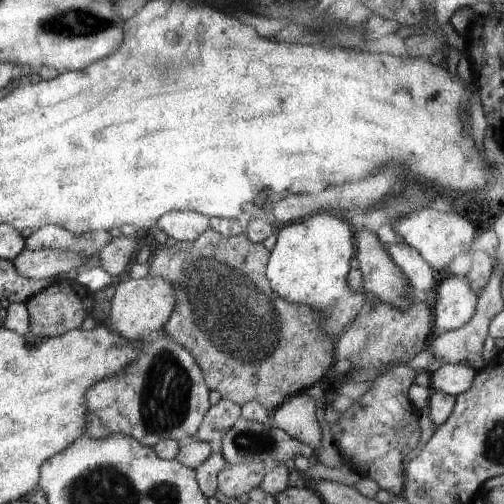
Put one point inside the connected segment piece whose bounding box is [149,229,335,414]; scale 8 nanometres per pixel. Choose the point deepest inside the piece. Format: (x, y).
(251, 345)

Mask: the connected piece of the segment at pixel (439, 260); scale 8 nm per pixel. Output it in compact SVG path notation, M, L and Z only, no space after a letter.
M431 205L416 210L404 218L390 219L392 229L404 240L408 246L416 249L418 254L428 262L433 270L447 272L448 264L462 252L468 252L473 240L478 236L474 224L457 213L443 213L431 207Z

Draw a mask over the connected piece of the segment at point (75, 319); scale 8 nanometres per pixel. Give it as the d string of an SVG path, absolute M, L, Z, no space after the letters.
M57 279L25 302L30 318L30 333L40 338L62 336L72 329L80 329L83 320L93 312L93 293L82 288L75 279Z

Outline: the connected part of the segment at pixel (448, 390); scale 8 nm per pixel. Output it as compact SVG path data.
M448 363L431 375L431 389L457 397L472 388L476 370L466 363Z

